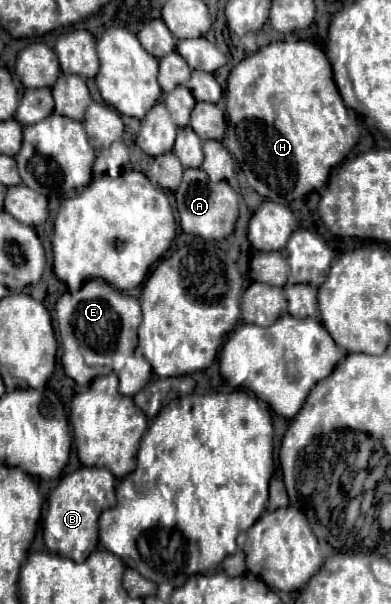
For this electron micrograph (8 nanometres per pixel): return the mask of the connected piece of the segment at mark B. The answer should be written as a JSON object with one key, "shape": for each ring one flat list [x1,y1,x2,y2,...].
{"shape":[[81,467,75,473,65,475,53,489,47,501,47,517,43,521,43,539,47,549,57,551,77,563,83,563,87,555,97,549,99,515,115,505,115,477,103,467]]}

